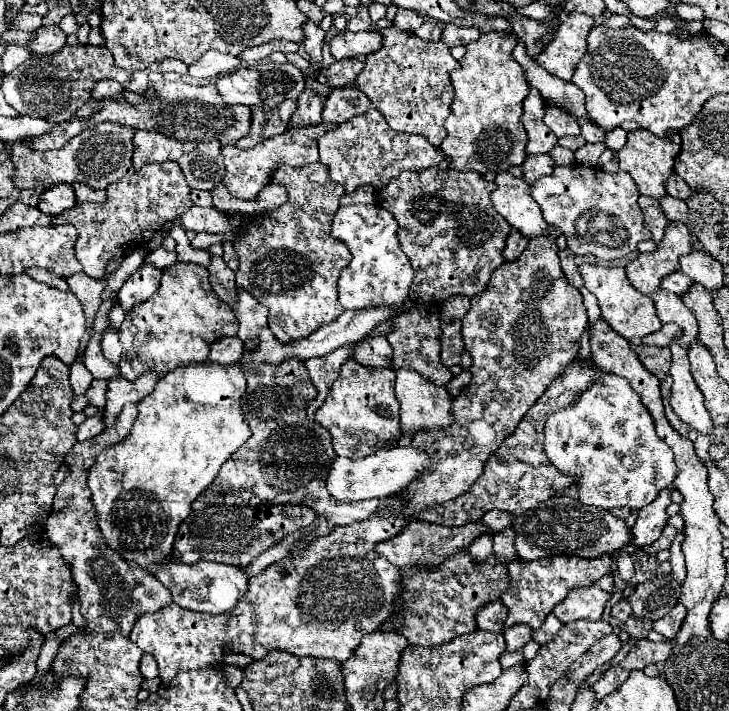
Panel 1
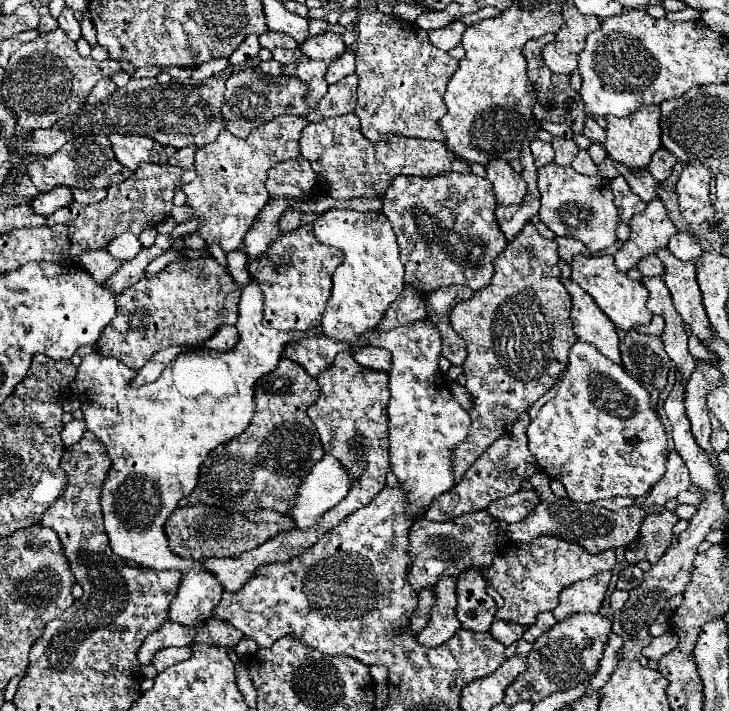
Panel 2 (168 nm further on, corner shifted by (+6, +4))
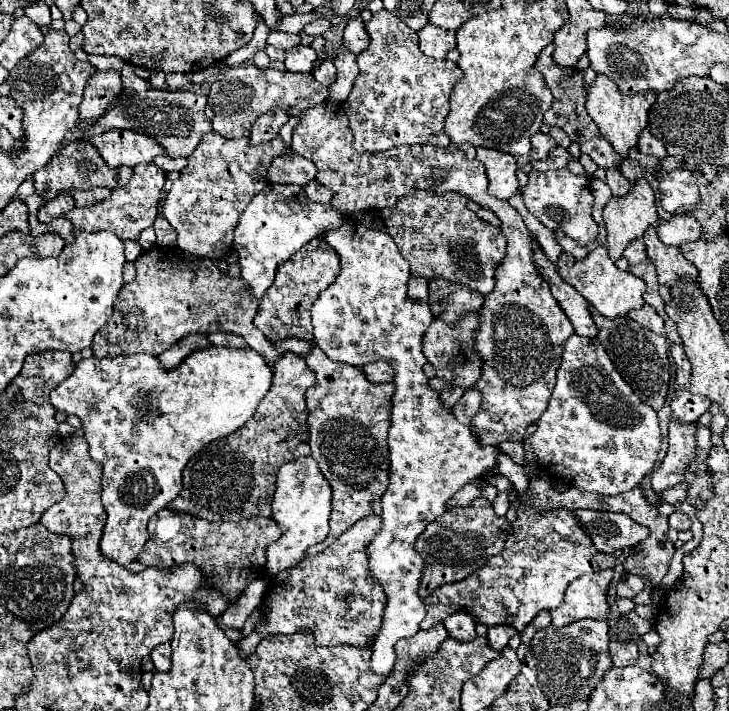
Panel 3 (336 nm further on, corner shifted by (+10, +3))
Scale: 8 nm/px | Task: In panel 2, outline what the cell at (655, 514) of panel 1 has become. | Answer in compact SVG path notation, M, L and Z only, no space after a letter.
M670 451L668 463L666 463L666 475L656 485L652 485L650 495L646 497L642 507L648 509L648 507L664 505L668 499L676 497L680 491L688 489L690 485L692 483L690 483L690 477L688 477L688 469L686 469L682 457L676 451Z

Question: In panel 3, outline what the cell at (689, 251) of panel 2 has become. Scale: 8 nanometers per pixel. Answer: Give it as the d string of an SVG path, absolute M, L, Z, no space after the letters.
M674 214L670 220L662 220L658 226L658 236L668 246L680 246L700 238L700 222L692 214Z

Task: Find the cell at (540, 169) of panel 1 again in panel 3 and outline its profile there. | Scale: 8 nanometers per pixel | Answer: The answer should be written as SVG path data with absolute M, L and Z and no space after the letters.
M542 132L534 134L534 136L530 138L530 142L532 142L532 152L530 152L530 158L532 158L532 160L542 160L542 158L546 158L548 152L556 146L556 142L554 142L548 134L542 134Z

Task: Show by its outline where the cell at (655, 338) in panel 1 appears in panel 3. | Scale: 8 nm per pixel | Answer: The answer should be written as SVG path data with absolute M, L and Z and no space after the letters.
M644 304L640 310L630 310L628 316L630 316L632 320L636 320L638 324L650 328L652 332L664 336L664 320L662 320L662 318L648 306L648 304Z

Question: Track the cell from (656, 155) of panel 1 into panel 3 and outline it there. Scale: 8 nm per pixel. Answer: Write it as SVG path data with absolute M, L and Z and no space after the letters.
M596 74L596 80L592 82L592 86L588 88L588 94L586 94L586 110L592 116L592 120L598 124L602 136L614 146L614 150L620 156L626 158L628 150L638 144L640 130L644 130L648 124L648 110L654 104L654 100L656 100L654 92L640 92L634 96L620 94L618 86L608 76Z

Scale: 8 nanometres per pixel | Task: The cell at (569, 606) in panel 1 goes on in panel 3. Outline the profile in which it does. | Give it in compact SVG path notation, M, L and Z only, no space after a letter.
M602 570L574 580L566 590L562 606L550 612L552 624L568 626L582 618L606 620L610 616L610 604L606 600L606 592L612 578L614 578L614 570Z

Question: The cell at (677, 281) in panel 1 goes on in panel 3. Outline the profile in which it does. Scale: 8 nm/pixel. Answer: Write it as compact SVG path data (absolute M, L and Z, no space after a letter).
M636 238L636 242L630 242L624 250L624 256L628 260L628 264L638 264L646 260L646 246L642 242L642 238Z

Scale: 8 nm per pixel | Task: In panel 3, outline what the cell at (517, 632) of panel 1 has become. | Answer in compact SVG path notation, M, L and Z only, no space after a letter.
M500 624L500 626L494 626L494 628L488 628L488 644L494 648L494 650L502 650L508 646L508 640L518 634L512 626L506 626L506 624Z

